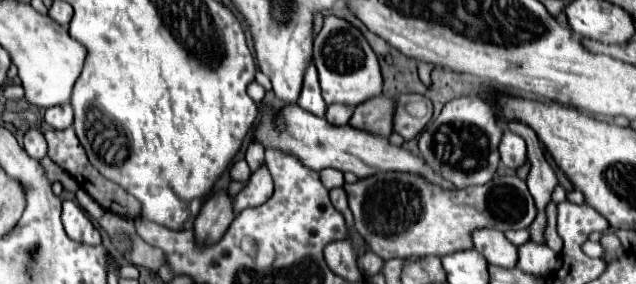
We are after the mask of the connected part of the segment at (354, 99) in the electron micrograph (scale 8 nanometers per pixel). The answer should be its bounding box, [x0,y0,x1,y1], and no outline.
[314,16,382,106]

